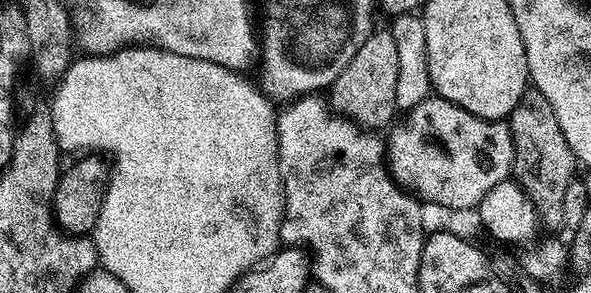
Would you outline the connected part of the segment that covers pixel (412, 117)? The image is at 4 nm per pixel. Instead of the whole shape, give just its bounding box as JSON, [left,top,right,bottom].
[386,95,516,210]

